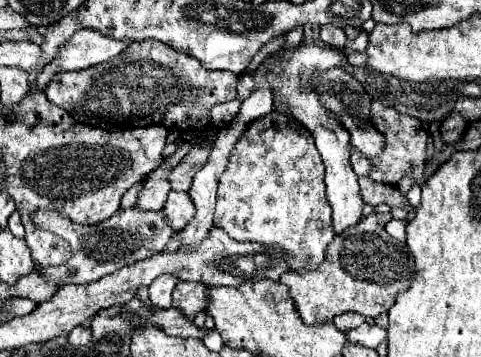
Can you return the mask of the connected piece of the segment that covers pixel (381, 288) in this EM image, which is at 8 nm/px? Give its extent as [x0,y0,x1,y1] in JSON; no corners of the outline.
[280,213,414,325]

